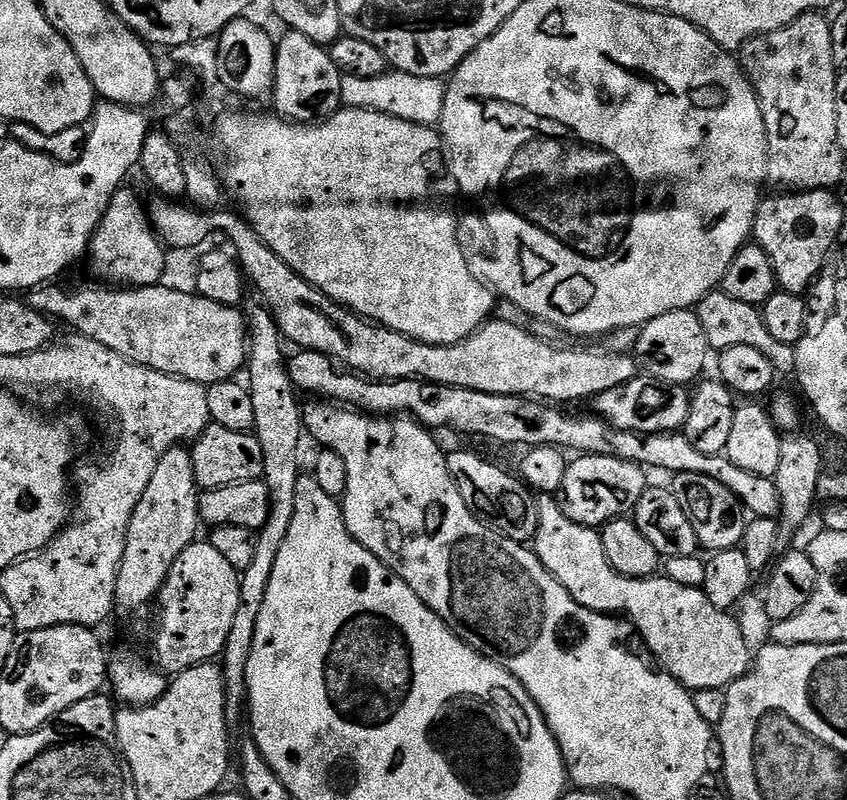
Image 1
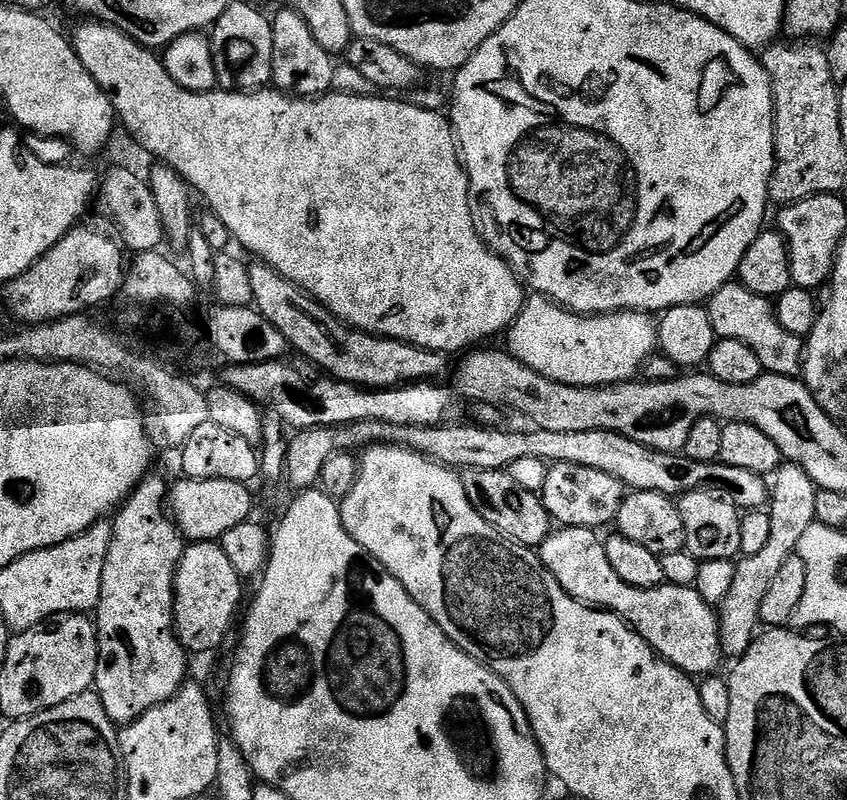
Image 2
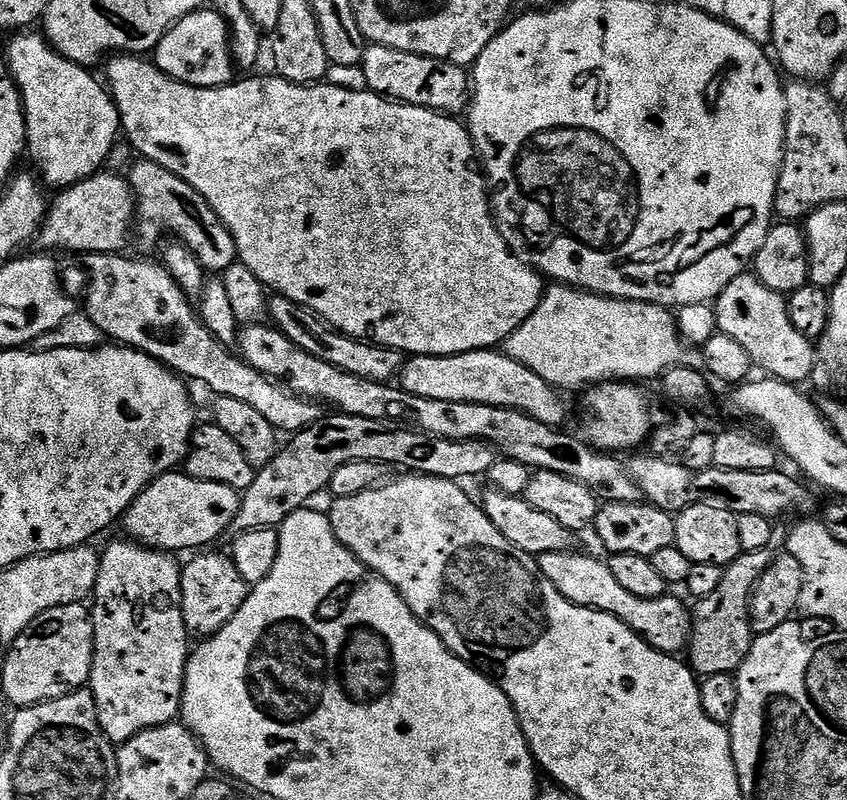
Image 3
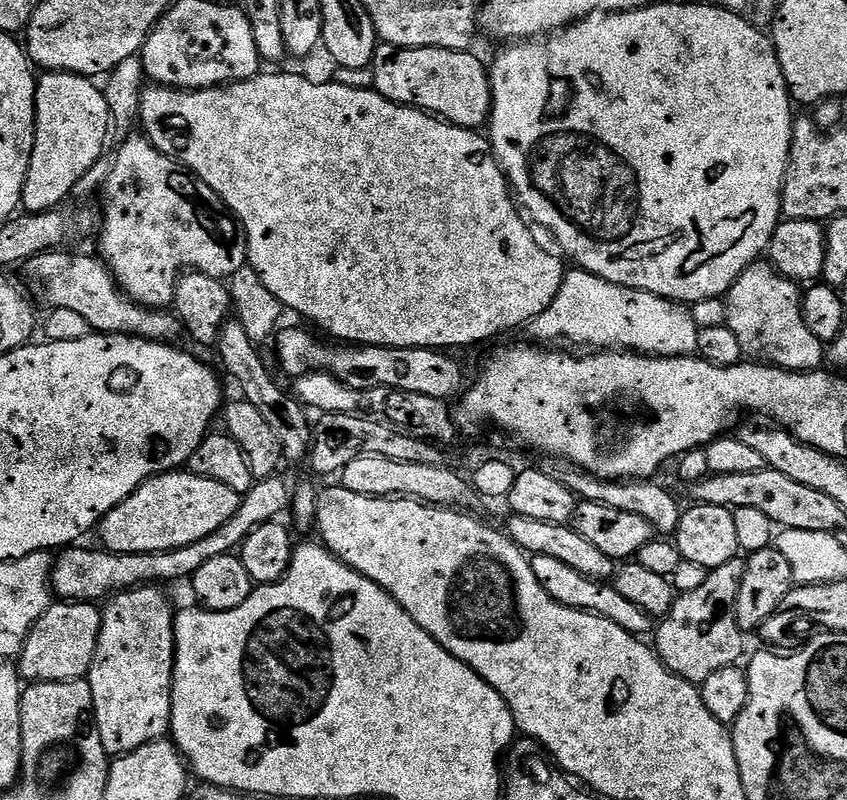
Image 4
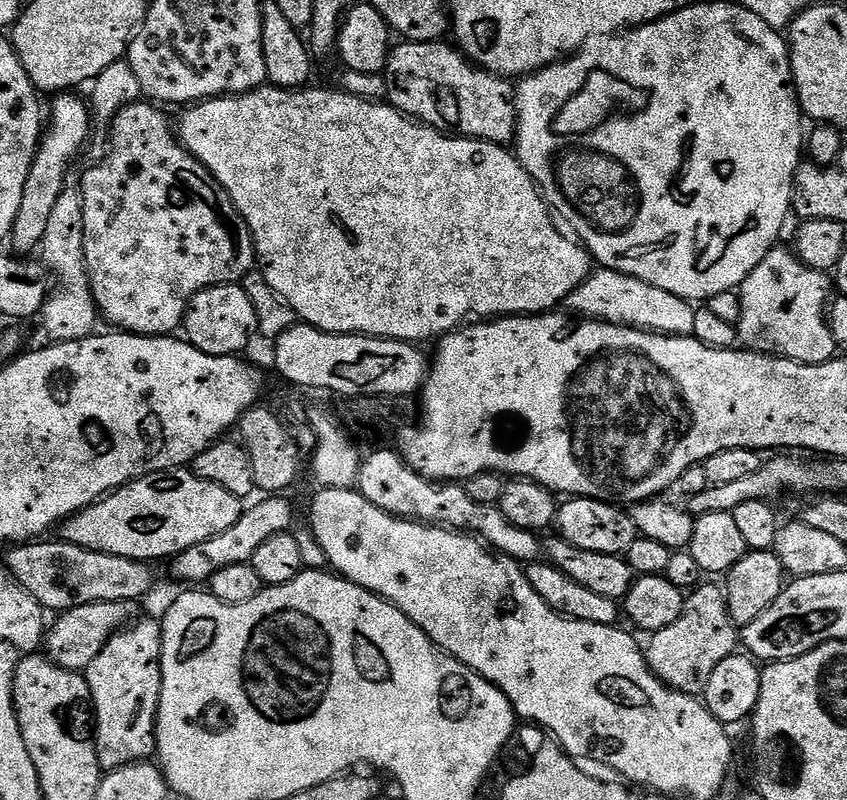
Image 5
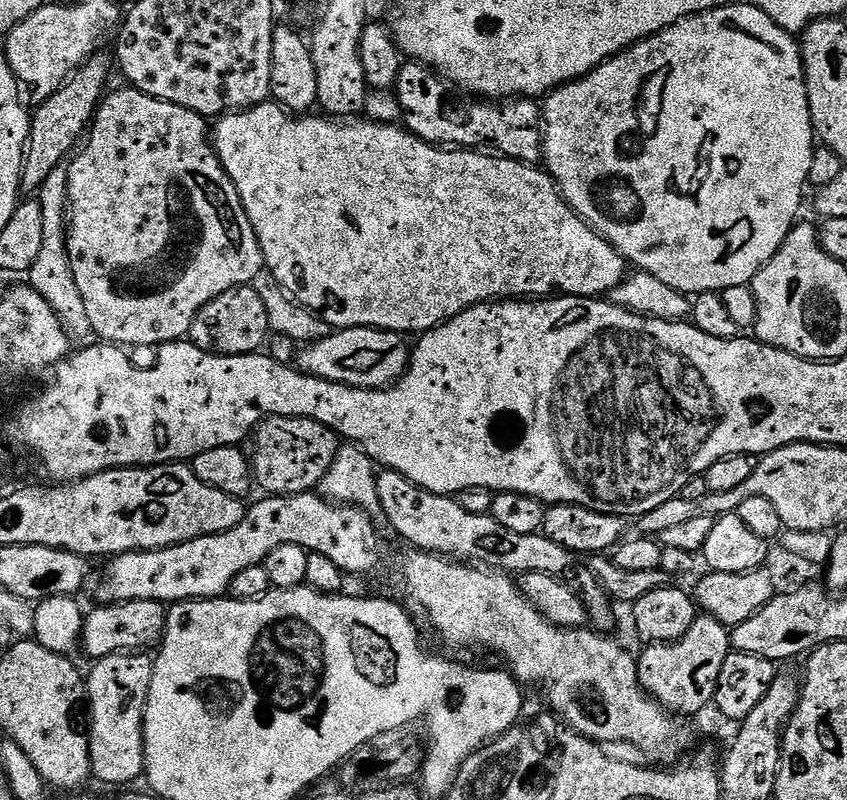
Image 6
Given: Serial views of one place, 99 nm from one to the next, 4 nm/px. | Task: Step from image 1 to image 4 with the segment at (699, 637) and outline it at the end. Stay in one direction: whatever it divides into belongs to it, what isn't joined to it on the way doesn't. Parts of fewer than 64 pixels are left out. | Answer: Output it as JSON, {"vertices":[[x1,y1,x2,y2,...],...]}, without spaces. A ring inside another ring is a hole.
{"vertices":[[532,556,531,561,534,578,542,582,542,590,546,590,546,594,550,594,550,598,554,598,562,606,579,612,592,612,595,616,604,616,610,622,622,626,632,636,644,638,647,637,648,631,648,635,653,631,653,617,638,610,638,606,634,606,634,602,628,601,623,594,618,594,618,590,611,583,586,578,578,574,578,570,565,566,555,558]]}

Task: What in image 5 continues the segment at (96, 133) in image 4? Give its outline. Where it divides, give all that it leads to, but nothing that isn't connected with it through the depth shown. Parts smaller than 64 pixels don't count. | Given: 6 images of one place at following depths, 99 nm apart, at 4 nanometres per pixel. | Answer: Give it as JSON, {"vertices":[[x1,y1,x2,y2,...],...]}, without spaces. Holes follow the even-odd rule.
{"vertices":[[60,94,52,104,52,117,47,117,46,127,42,132,40,146,36,157,30,166,30,174,26,178,26,190,22,190,22,206,18,206,18,218,14,218,10,244,20,254,32,254,44,243,46,226,50,226,50,213,58,202,58,194,62,194,62,186,70,175,72,163,76,155,85,151,86,145,93,133,92,113,89,105,84,104,76,94]]}

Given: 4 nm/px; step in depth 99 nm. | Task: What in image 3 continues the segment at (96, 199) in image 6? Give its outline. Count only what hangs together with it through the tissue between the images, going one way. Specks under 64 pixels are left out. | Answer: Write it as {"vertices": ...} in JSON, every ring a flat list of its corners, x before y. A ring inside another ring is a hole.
{"vertices":[[143,158,137,161,136,165,131,165,132,173,127,173,126,179,136,195,134,220,138,228,140,224,141,238,152,244,172,231,176,235,173,237,187,245,201,266,212,274,222,274,229,266,237,263,234,238,215,210,208,205,206,198,202,198,202,194,198,194,198,190,194,190,194,186,190,186,181,176,174,175,154,161]]}

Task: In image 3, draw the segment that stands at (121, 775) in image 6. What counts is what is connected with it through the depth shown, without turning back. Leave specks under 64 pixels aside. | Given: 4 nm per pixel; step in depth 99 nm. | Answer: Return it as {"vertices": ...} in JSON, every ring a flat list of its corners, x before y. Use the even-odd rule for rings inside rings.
{"vertices":[[131,538,116,540,108,549,100,552,100,573,96,579,96,590,90,600,90,611,92,613,92,629,94,630,94,654,92,655,92,675,90,677,90,691,96,703,96,713,100,729,104,731,104,737,113,745,119,746,130,738,142,734,151,728,157,728,163,724,171,724,180,716,180,707,184,697,184,675,190,655,190,633,184,621,184,599,180,593,181,565,176,565,177,557,163,550,145,548,137,544]]}

